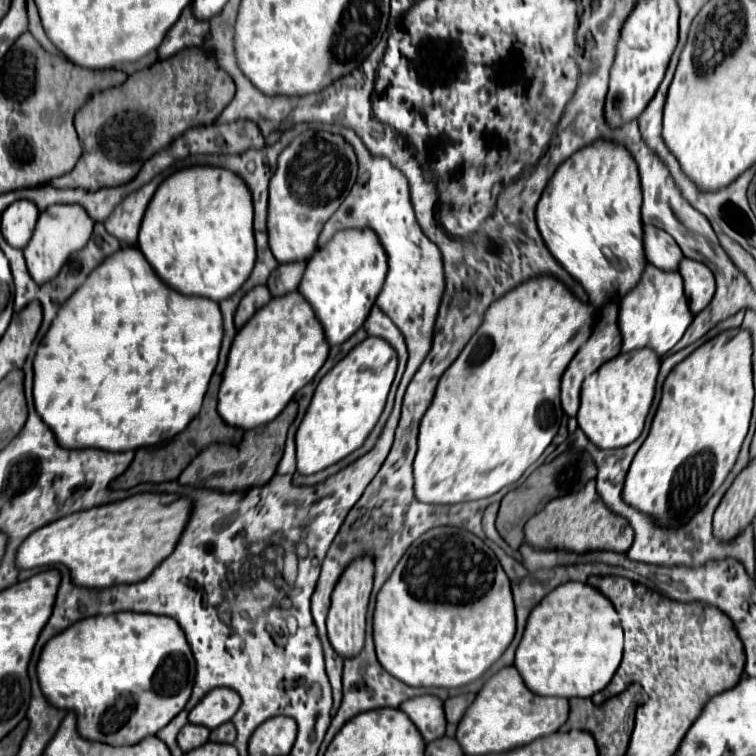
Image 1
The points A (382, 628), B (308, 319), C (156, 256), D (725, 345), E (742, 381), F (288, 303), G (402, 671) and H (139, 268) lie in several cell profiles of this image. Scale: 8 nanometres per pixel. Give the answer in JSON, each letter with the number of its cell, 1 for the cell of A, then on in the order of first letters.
{"A":1,"B":2,"C":3,"D":4,"E":4,"F":2,"G":1,"H":5}

